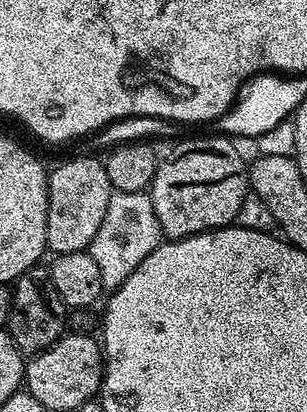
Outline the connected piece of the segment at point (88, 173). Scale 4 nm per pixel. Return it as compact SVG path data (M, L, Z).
M102 157L71 158L52 169L47 176L47 250L52 255L87 250L105 218L112 193Z

